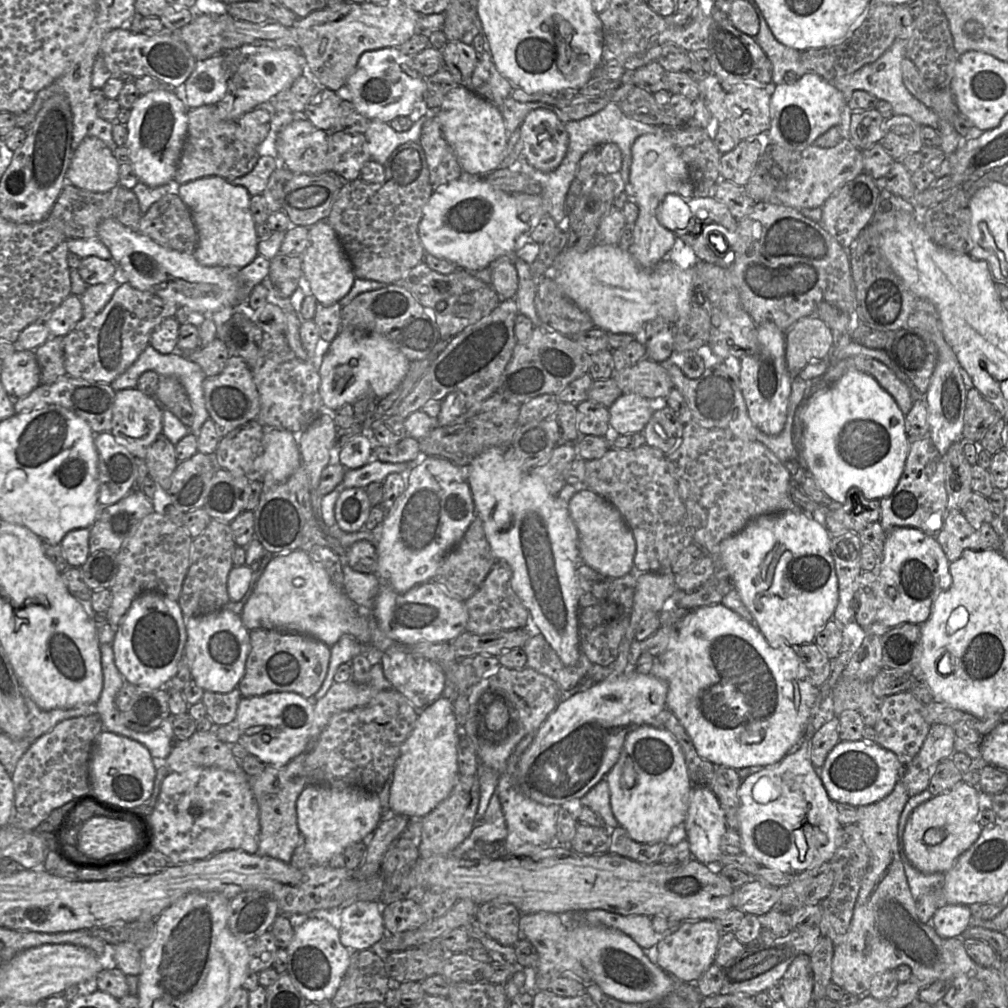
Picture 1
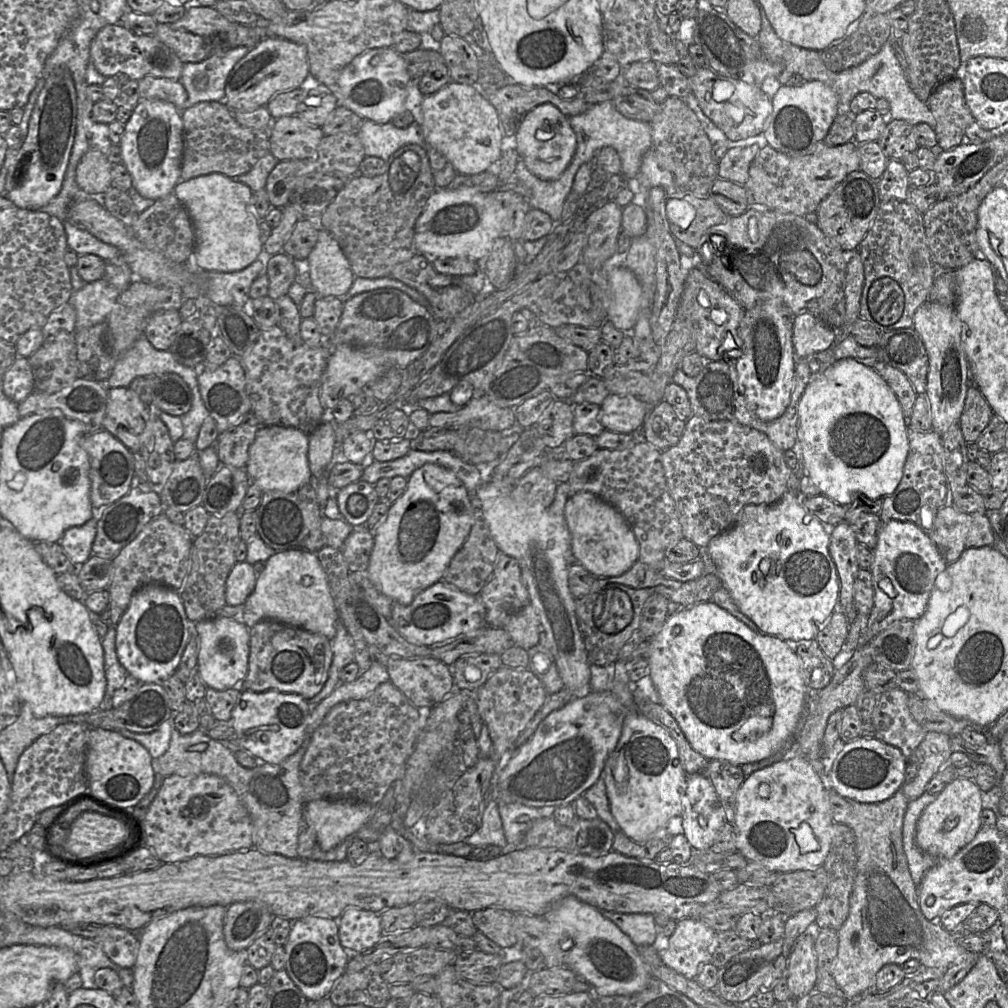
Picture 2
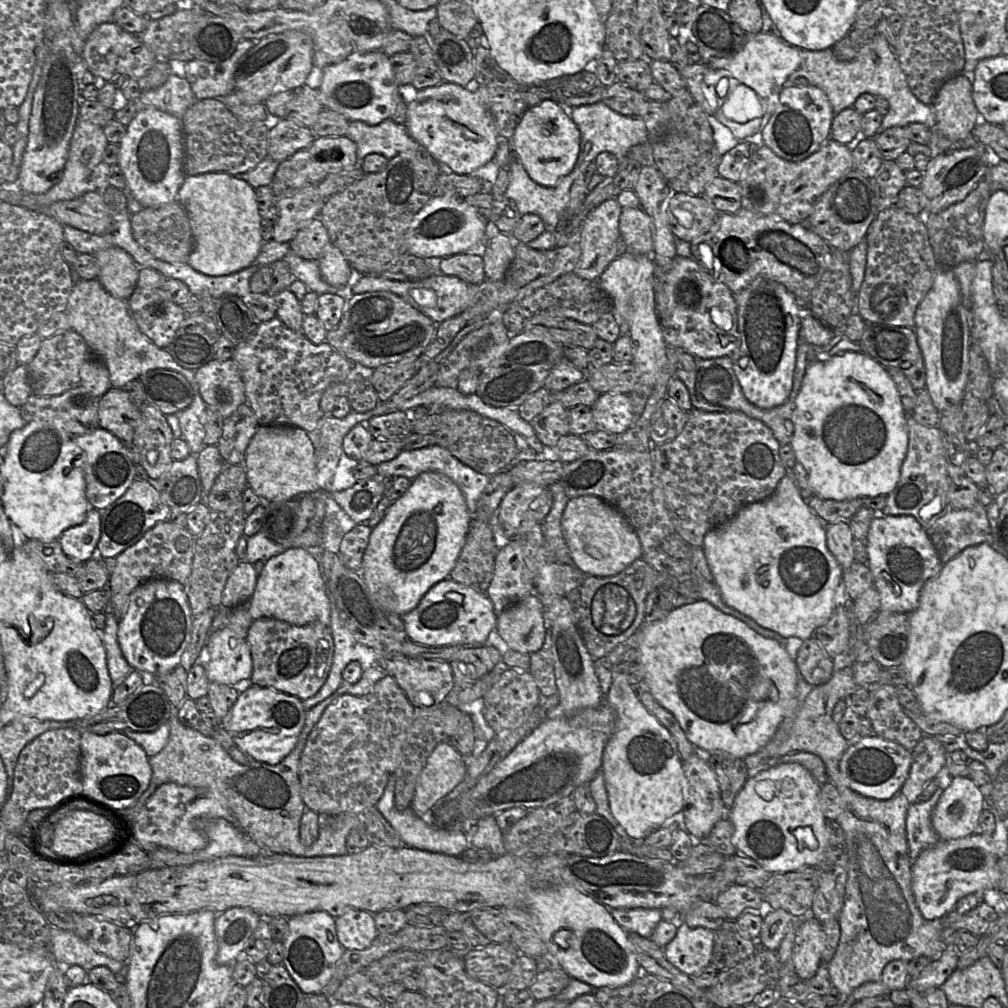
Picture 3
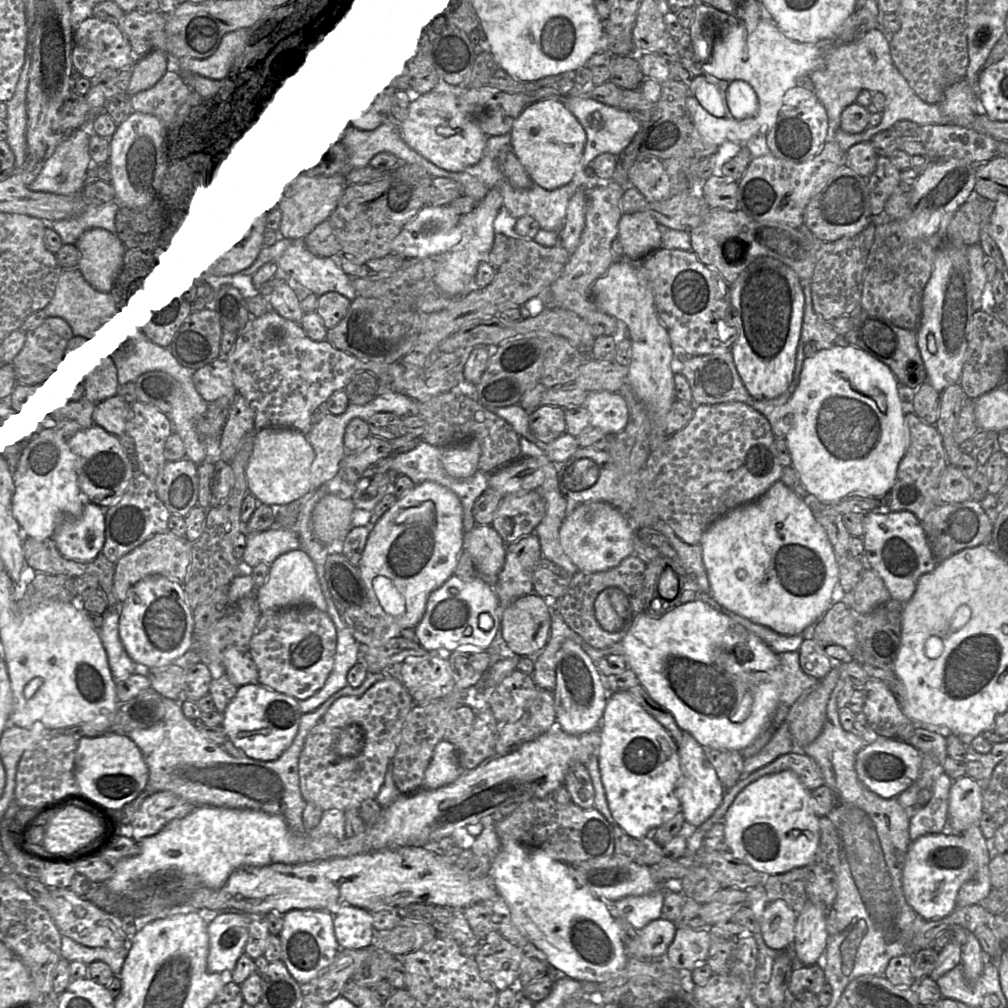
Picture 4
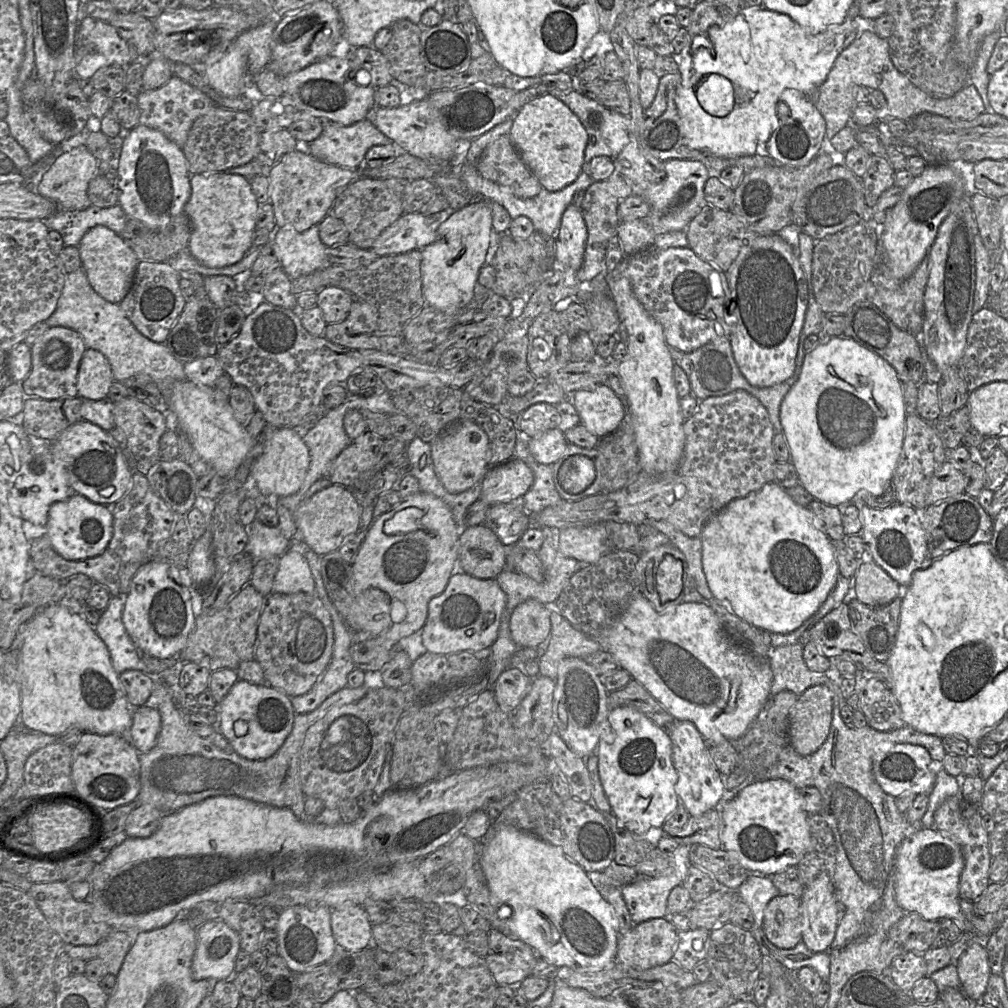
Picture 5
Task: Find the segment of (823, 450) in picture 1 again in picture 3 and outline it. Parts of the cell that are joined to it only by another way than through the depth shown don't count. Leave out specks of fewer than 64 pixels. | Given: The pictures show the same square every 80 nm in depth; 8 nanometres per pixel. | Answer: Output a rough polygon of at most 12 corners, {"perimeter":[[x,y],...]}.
{"perimeter":[[808,365],[790,446],[814,496],[888,495],[908,450],[888,370]]}

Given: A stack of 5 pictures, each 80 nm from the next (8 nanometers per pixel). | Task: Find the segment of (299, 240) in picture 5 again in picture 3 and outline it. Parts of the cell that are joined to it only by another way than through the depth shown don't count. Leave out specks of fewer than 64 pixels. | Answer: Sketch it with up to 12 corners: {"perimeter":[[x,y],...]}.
{"perimeter":[[292,251],[283,259],[294,278],[317,295],[334,293],[348,300],[363,276],[352,267],[348,283],[334,287],[322,279],[317,259]]}

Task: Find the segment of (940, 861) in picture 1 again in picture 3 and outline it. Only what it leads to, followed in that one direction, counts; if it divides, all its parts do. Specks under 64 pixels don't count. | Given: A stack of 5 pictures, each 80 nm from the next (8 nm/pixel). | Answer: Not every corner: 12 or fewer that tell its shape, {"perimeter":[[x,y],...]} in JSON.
{"perimeter":[[954,777],[932,813],[940,840],[976,833],[983,795]]}

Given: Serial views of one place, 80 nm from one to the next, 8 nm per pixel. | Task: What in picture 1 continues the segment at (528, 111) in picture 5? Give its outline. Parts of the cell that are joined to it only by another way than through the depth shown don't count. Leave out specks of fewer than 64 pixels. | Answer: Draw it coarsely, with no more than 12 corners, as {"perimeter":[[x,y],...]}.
{"perimeter":[[544,108],[519,127],[522,155],[554,171],[564,159],[565,123]]}

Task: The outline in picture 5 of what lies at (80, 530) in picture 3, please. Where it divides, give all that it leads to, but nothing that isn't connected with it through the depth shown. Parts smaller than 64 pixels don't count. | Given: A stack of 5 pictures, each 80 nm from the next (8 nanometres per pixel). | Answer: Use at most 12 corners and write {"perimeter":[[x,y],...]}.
{"perimeter":[[72,493],[50,507],[46,535],[66,560],[108,548],[113,515]]}

